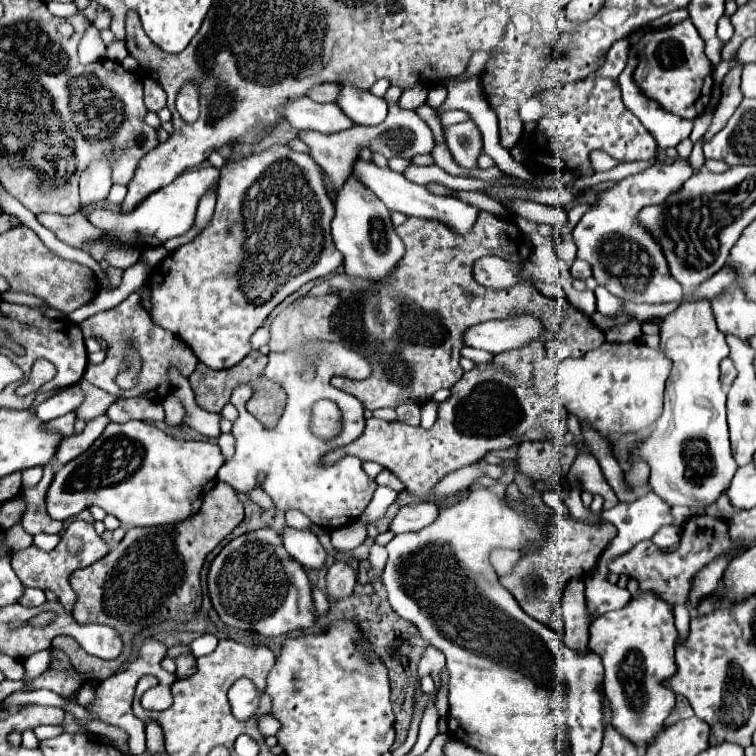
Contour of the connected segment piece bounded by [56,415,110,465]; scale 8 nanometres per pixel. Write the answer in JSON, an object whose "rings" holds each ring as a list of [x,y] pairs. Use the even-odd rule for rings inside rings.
{"rings":[[[104,415],[104,417],[98,417],[96,421],[88,421],[88,423],[86,423],[86,429],[84,429],[80,435],[68,437],[68,439],[64,439],[64,441],[60,443],[58,453],[56,453],[56,461],[58,461],[60,465],[66,465],[68,461],[72,461],[72,459],[76,459],[78,455],[82,455],[82,453],[100,437],[100,433],[106,429],[108,423],[110,423],[110,421],[108,421],[106,415]]]}

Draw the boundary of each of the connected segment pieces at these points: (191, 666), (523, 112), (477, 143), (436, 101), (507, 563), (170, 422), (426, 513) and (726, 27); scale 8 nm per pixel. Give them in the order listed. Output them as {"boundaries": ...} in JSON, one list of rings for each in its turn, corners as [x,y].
{"boundaries":[[[[184,653],[184,655],[178,655],[176,659],[176,677],[178,679],[186,679],[190,677],[192,673],[196,673],[196,657],[192,653]]],[[[538,97],[528,99],[528,101],[520,107],[520,117],[522,117],[524,123],[538,121],[542,115],[544,115],[544,103],[542,103]]],[[[472,121],[466,123],[458,123],[458,125],[450,125],[446,127],[446,143],[448,149],[452,151],[454,159],[468,169],[476,167],[476,159],[482,151],[482,139],[480,139],[480,131]]],[[[439,85],[430,89],[426,103],[430,107],[438,107],[441,105],[447,97],[447,90],[445,86]]],[[[492,549],[492,553],[490,553],[490,563],[498,575],[510,573],[518,559],[520,559],[520,553],[512,551],[512,549]]],[[[168,395],[164,399],[164,409],[166,409],[164,423],[168,427],[180,427],[182,425],[182,419],[184,419],[184,407],[180,405],[180,401],[176,401],[176,397]]],[[[420,503],[420,505],[406,505],[400,507],[396,517],[390,521],[392,533],[406,533],[406,531],[420,531],[428,523],[438,519],[438,505],[434,503]]],[[[722,15],[718,21],[718,37],[722,39],[722,43],[728,43],[728,39],[732,37],[732,25],[728,15]]]]}

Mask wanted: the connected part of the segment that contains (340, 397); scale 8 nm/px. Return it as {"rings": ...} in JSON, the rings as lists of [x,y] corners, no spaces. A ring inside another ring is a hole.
{"rings":[[[308,347],[302,353],[270,353],[268,365],[264,369],[264,377],[278,383],[288,393],[286,411],[276,429],[264,429],[260,421],[256,421],[246,410],[246,403],[253,395],[250,385],[241,384],[232,391],[230,403],[238,409],[238,419],[234,421],[232,435],[236,439],[236,453],[232,461],[224,463],[218,471],[218,481],[228,481],[238,493],[248,493],[256,487],[264,489],[274,501],[276,509],[302,511],[312,523],[332,531],[344,527],[348,521],[354,521],[372,501],[376,491],[376,481],[368,477],[362,469],[362,461],[354,455],[346,455],[334,465],[322,465],[322,457],[336,447],[346,447],[364,431],[364,405],[354,397],[330,385],[326,375],[316,375],[312,381],[302,379],[302,371],[308,365],[318,365],[316,347]],[[320,399],[334,401],[344,413],[344,433],[336,437],[336,441],[320,441],[312,437],[308,425],[312,415],[312,405]],[[258,475],[264,475],[264,481],[258,481]]]}

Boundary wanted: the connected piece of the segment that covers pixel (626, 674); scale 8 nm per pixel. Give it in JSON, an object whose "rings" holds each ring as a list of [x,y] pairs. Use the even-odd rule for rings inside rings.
{"rings":[[[640,593],[636,595],[624,609],[610,611],[606,615],[600,615],[590,625],[590,643],[588,647],[596,653],[600,653],[606,677],[604,677],[604,691],[610,701],[612,709],[612,727],[632,741],[634,745],[648,747],[656,733],[660,733],[666,717],[676,705],[676,693],[668,687],[664,687],[664,681],[676,675],[676,661],[674,661],[674,645],[678,639],[678,631],[674,627],[674,615],[672,605],[660,601],[654,593]]]}

